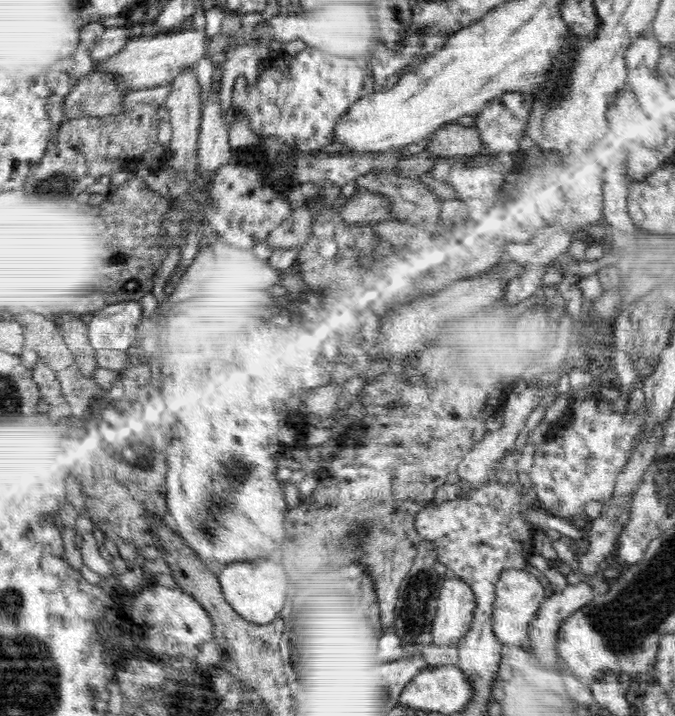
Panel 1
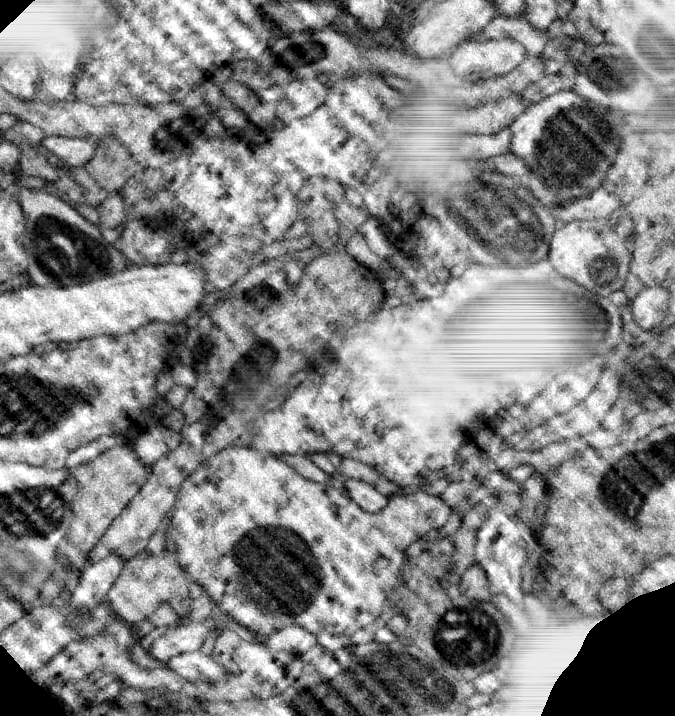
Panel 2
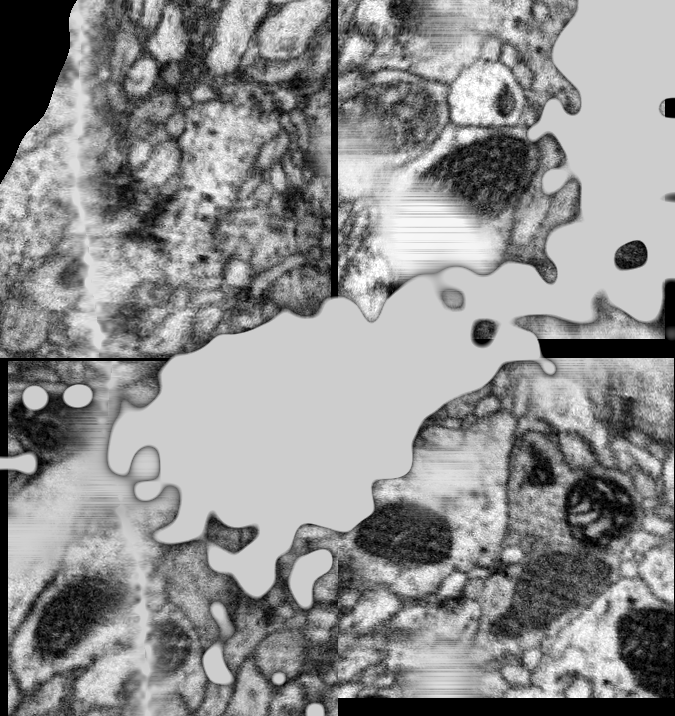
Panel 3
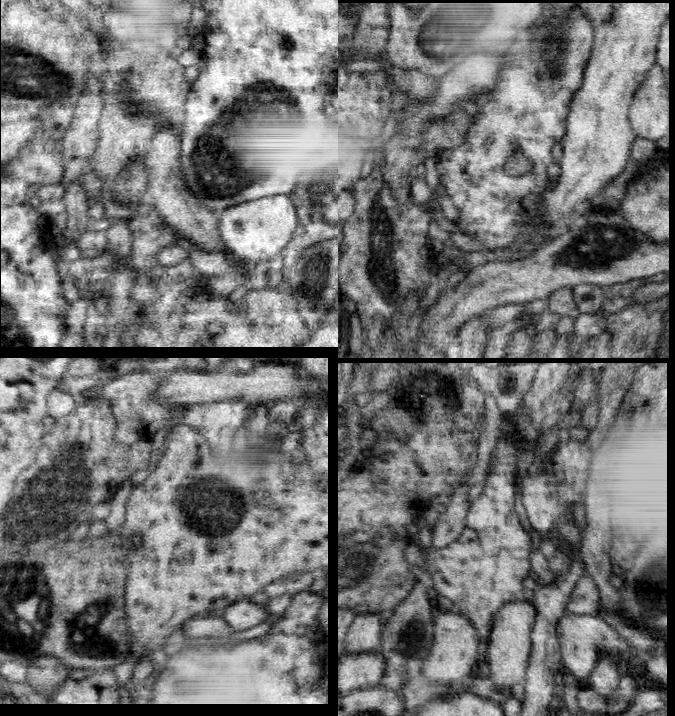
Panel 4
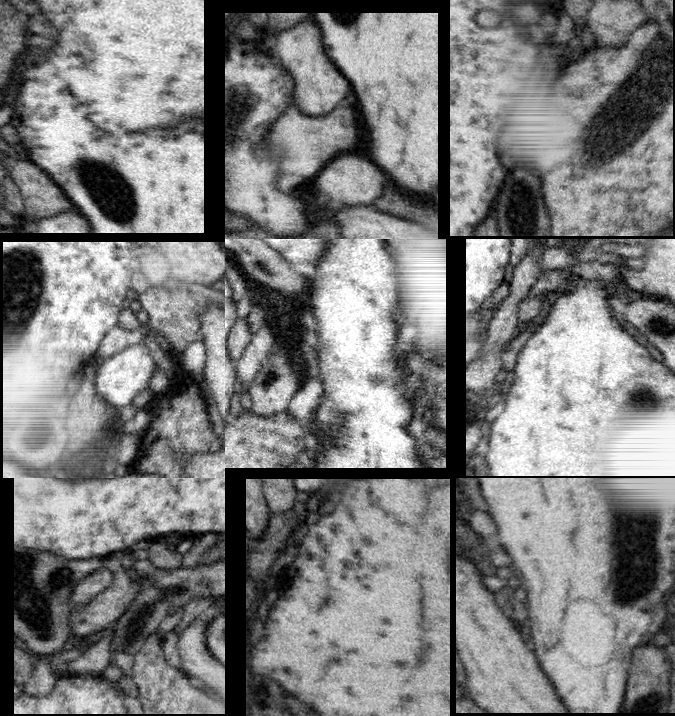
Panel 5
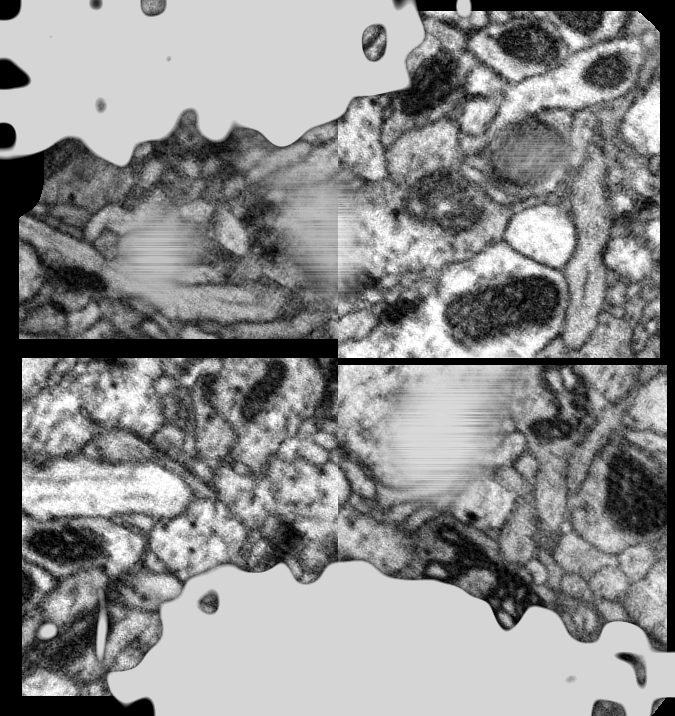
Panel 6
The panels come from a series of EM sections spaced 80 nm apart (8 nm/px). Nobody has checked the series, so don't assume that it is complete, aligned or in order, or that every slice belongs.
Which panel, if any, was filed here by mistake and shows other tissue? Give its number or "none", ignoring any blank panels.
5

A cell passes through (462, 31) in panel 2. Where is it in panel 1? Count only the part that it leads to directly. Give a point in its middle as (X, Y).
(518, 593)

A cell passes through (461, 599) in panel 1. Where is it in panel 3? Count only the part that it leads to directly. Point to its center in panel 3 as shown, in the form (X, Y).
(284, 34)

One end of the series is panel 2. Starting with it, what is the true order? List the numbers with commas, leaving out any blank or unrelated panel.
2, 3, 4, 6, 1

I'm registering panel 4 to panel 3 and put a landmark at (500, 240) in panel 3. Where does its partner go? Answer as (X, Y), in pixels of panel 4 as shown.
(189, 104)

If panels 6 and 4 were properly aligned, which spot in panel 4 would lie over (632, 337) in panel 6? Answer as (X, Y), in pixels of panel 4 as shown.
(105, 200)

